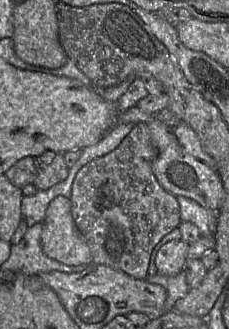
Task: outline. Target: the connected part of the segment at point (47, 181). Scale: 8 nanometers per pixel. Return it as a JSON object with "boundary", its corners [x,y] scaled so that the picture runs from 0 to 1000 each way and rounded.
{"boundary":[[[197,459],[153,480],[162,538],[144,559],[166,578],[205,578],[297,538],[301,511],[275,471]]]}

